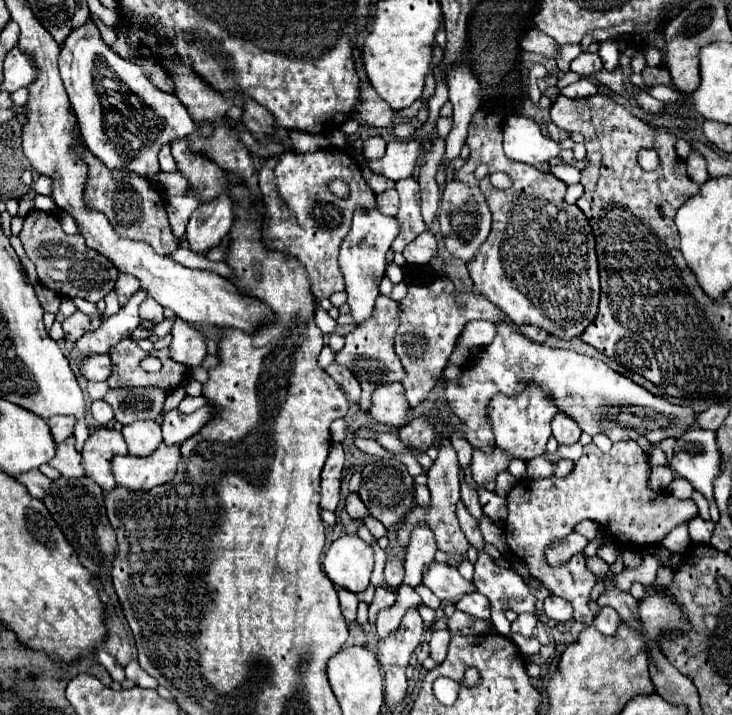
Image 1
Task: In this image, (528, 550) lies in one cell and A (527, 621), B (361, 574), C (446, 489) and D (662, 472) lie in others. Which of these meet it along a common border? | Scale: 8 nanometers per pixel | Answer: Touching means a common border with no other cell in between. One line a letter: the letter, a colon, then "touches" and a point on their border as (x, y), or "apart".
A: apart
B: apart
C: apart
D: touches (651, 487)

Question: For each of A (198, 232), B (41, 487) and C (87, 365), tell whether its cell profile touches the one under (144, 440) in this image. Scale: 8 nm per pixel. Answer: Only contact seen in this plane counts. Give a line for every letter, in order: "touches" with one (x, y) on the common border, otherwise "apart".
A: apart
B: apart
C: apart

